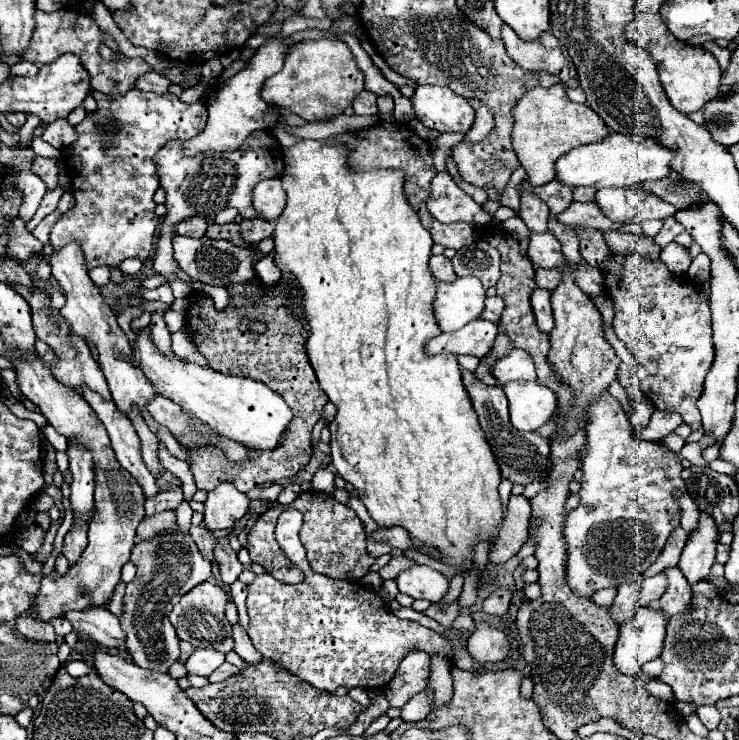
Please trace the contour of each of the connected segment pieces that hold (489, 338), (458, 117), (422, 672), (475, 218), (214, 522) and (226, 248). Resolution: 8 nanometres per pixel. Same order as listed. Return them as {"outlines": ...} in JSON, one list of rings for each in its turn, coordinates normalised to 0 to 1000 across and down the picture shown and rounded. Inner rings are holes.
{"outlines":[[[[640,431],[616,450],[597,450],[578,461],[578,480],[613,477],[613,480],[640,480],[645,485],[656,482],[673,455],[673,439],[659,436],[656,431]]],[[[567,115],[556,131],[562,158],[594,180],[632,180],[643,164],[643,150],[632,134],[605,118]]],[[[559,880],[553,882],[535,915],[529,918],[529,928],[524,928],[521,942],[526,945],[529,955],[545,955],[559,939],[572,934],[581,923],[583,912],[583,888],[575,880]]],[[[591,234],[583,245],[583,264],[578,269],[581,288],[594,301],[629,299],[637,307],[654,307],[667,301],[667,293],[659,291],[651,277],[645,277],[632,261],[627,261],[610,242],[608,234]]],[[[299,653],[277,677],[277,715],[315,715],[315,709],[334,693],[337,672],[318,661],[315,653]]],[[[234,320],[234,339],[237,342],[237,353],[242,355],[242,361],[261,377],[277,385],[296,385],[304,388],[310,382],[329,382],[334,377],[342,377],[342,347],[345,339],[337,336],[326,336],[318,334],[315,328],[307,328],[302,323],[291,326],[291,323],[258,323],[258,320]]]]}

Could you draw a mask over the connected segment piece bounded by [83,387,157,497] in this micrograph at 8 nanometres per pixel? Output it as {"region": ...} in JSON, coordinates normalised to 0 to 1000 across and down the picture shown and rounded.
{"region":[[[112,523],[112,536],[123,547],[131,566],[145,580],[145,588],[150,593],[150,604],[153,604],[156,618],[164,626],[164,631],[172,634],[185,647],[185,653],[196,664],[196,672],[210,672],[212,669],[210,645],[202,639],[202,634],[196,631],[194,620],[191,620],[188,591],[185,591],[177,569],[156,550],[153,542],[139,539],[129,528],[120,528],[118,523]]]}

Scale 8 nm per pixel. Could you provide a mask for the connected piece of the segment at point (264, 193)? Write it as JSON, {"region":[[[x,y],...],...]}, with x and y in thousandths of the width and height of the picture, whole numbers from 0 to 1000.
{"region":[[[356,242],[353,247],[348,247],[345,258],[342,258],[342,274],[345,274],[345,282],[364,299],[372,299],[383,282],[386,282],[386,258],[380,255],[380,242]]]}

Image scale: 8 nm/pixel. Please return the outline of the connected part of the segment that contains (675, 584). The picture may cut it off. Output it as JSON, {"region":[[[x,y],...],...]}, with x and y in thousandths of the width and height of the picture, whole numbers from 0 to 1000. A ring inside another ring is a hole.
{"region":[[[905,766],[903,772],[903,782],[905,782],[905,793],[897,801],[897,807],[892,809],[903,836],[908,836],[908,831],[924,831],[932,826],[932,812],[938,807],[935,791],[930,788],[930,782],[924,782],[924,774],[919,772],[919,766]]]}

